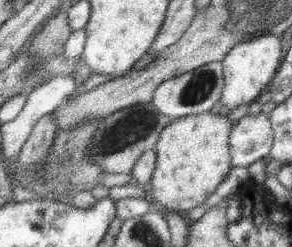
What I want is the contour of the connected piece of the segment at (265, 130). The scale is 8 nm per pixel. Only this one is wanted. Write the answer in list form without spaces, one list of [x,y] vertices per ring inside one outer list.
[[[267,114],[244,115],[232,124],[228,140],[231,166],[250,166],[268,154],[273,130]]]

